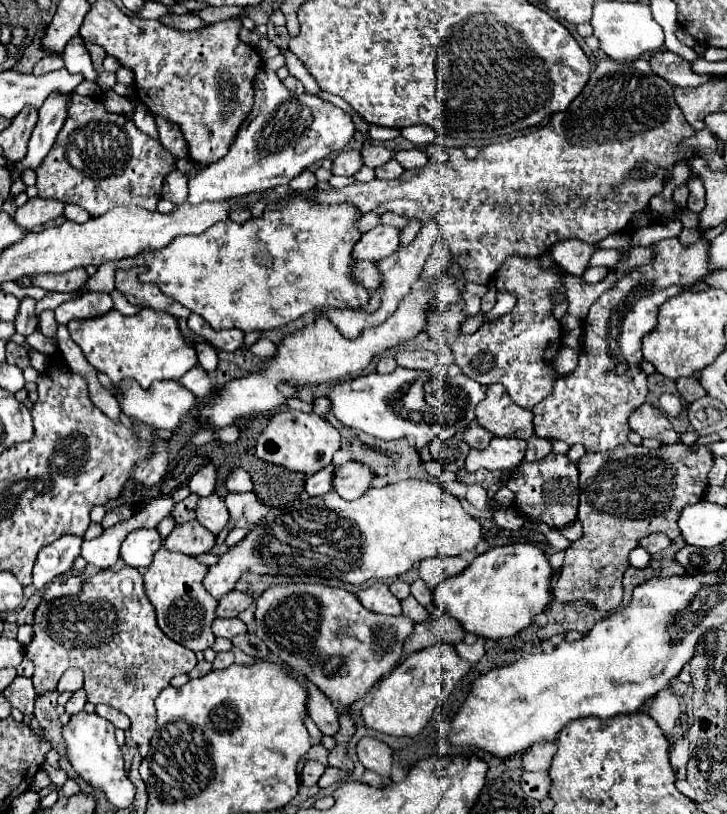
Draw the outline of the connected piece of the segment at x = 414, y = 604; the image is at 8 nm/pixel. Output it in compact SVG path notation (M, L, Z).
M413 596L401 600L401 606L403 606L403 616L411 618L413 622L425 622L425 620L429 618L427 610L425 610Z

